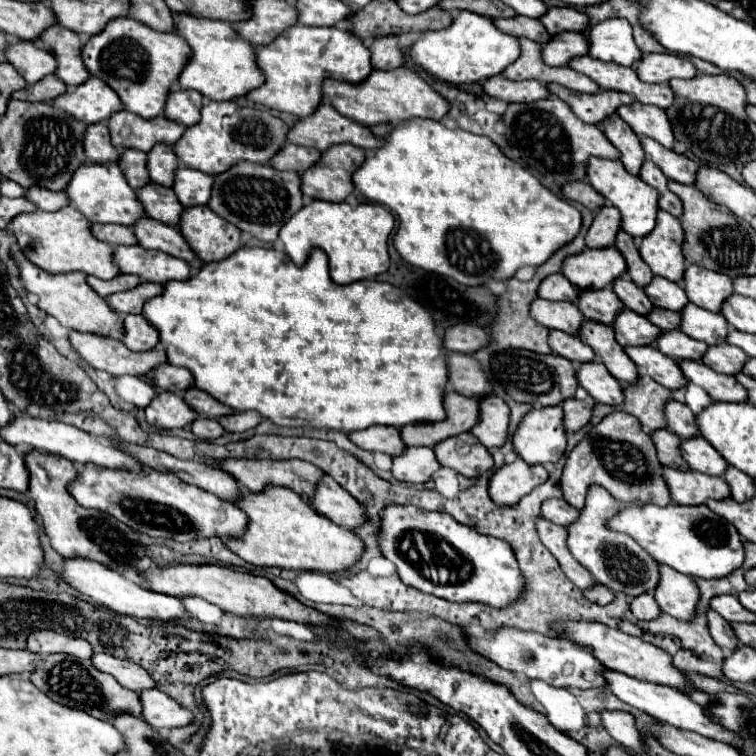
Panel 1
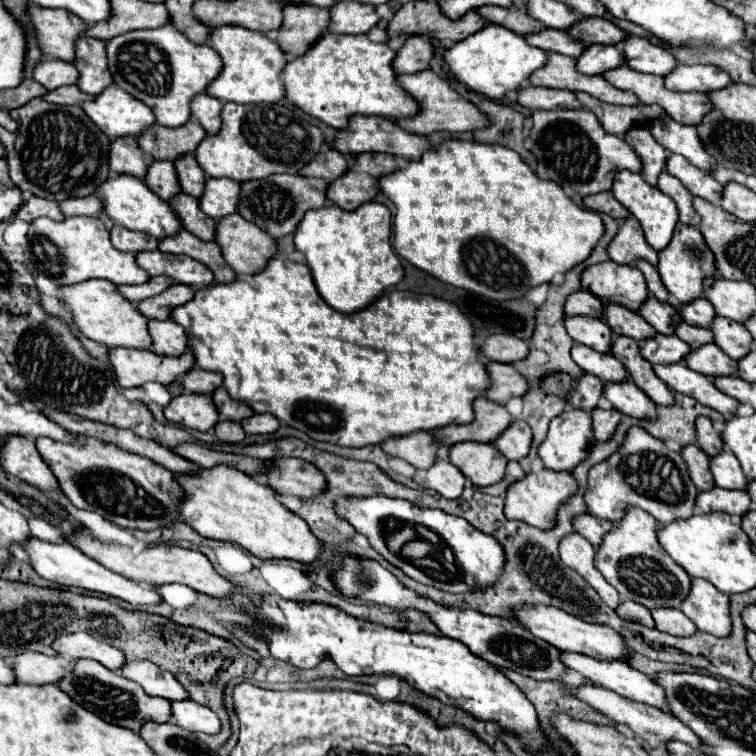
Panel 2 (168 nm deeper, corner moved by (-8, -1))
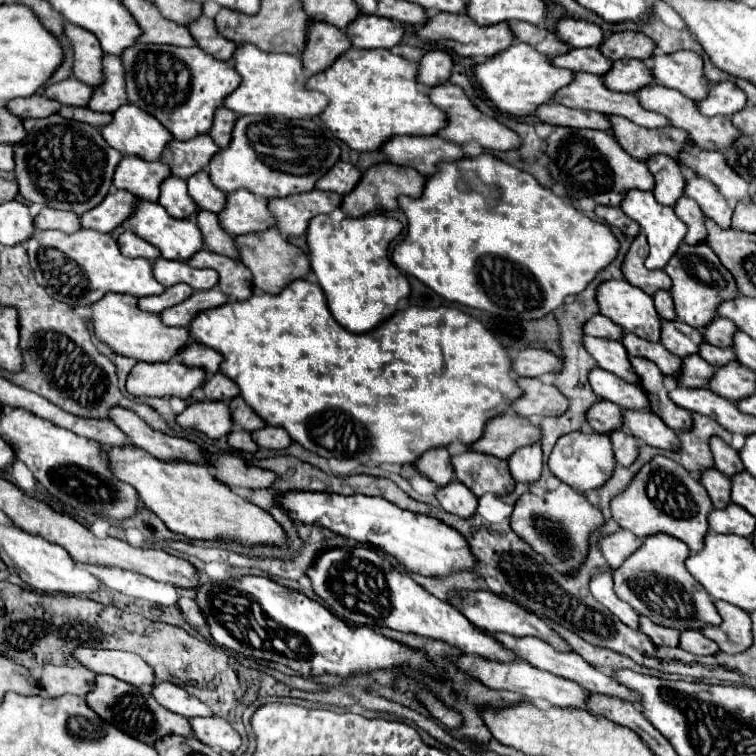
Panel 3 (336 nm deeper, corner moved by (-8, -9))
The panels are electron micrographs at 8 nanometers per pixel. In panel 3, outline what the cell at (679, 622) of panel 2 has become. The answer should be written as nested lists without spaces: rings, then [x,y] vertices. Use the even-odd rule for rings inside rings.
[[[687,630],[687,632],[681,632],[681,640],[679,640],[679,646],[691,654],[701,654],[701,656],[709,656],[709,654],[717,654],[719,652],[719,646],[705,638],[699,630]]]

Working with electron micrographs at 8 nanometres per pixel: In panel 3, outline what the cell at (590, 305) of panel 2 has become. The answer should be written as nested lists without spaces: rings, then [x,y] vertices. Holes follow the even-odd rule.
[[[603,314],[593,316],[585,324],[585,332],[591,336],[597,336],[597,338],[607,338],[607,340],[621,340],[621,336],[623,336],[623,330],[609,318],[605,318]]]

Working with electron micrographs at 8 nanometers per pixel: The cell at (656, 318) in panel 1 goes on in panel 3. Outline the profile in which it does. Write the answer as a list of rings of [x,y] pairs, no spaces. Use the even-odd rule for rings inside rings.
[[[703,344],[701,350],[699,350],[699,356],[709,360],[709,364],[713,364],[715,368],[721,368],[733,360],[737,360],[733,356],[733,350],[731,348],[717,348],[717,346],[711,346],[711,344]]]

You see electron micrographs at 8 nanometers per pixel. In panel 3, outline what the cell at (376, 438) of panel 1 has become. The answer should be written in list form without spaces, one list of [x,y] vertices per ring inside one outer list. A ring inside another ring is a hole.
[[[433,448],[433,450],[425,452],[415,462],[415,466],[421,474],[425,474],[429,480],[433,480],[439,486],[445,486],[453,480],[453,464],[451,464],[451,456],[445,448]]]

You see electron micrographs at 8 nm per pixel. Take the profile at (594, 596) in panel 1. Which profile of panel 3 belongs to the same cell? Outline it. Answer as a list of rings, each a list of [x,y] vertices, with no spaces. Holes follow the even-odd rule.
[[[641,616],[641,632],[645,632],[657,646],[679,646],[679,632],[677,630],[657,626],[645,616]]]

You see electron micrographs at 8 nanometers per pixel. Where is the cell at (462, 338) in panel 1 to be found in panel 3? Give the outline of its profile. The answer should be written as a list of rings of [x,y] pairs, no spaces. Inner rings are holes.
[[[523,350],[519,352],[519,358],[513,360],[513,370],[527,378],[557,374],[561,372],[561,358],[547,350]]]

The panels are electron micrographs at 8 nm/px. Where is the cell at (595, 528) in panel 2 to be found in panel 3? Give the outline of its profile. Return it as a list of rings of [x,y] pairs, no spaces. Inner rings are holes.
[[[619,530],[613,536],[605,536],[599,546],[601,546],[601,552],[607,558],[609,566],[619,568],[621,562],[627,560],[627,556],[631,556],[641,544],[643,544],[643,540],[633,536],[633,532]]]

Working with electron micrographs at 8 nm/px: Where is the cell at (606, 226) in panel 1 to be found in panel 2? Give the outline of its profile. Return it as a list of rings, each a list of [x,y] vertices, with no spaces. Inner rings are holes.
[[[629,216],[629,218],[625,218],[625,222],[621,222],[617,234],[613,236],[613,240],[607,246],[607,254],[617,264],[631,264],[637,258],[645,258],[653,266],[657,264],[657,252],[653,248],[649,248],[649,244],[645,242],[641,224],[633,216]]]

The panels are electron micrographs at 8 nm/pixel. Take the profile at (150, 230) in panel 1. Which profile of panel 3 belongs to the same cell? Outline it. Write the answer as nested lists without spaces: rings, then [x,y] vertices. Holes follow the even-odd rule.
[[[199,250],[187,264],[193,268],[213,268],[221,276],[219,290],[233,300],[247,300],[253,294],[251,272],[239,260],[231,260],[209,250]]]

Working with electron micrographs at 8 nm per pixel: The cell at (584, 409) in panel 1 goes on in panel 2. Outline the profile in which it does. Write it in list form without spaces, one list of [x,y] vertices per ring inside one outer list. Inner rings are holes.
[[[595,408],[595,410],[591,412],[591,418],[593,418],[593,436],[595,436],[595,440],[603,442],[603,440],[611,438],[615,426],[619,424],[621,414],[619,414],[615,408],[611,408],[611,410]]]

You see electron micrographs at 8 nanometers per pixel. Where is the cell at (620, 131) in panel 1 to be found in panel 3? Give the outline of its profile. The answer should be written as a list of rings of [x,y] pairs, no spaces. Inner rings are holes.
[[[651,156],[647,160],[649,170],[655,176],[655,198],[659,204],[665,206],[673,206],[677,204],[677,200],[685,194],[685,176],[679,168],[679,164],[669,158],[669,156]]]

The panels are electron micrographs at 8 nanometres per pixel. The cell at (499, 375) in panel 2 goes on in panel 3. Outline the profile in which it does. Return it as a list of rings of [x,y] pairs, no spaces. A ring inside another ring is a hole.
[[[521,378],[519,386],[523,396],[511,406],[511,410],[525,418],[561,416],[569,408],[569,400],[553,386],[539,378]]]

